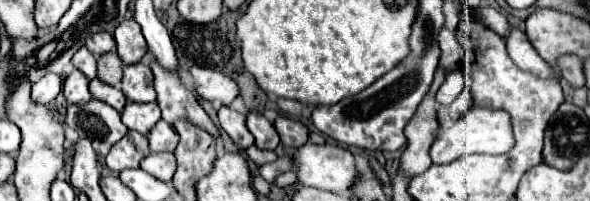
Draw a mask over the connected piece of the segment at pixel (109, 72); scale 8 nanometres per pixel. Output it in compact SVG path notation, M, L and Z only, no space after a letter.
M115 51L103 53L97 59L97 77L107 85L119 85L121 81L121 59Z

